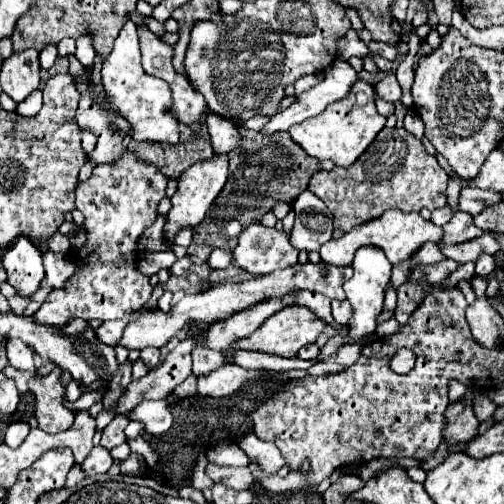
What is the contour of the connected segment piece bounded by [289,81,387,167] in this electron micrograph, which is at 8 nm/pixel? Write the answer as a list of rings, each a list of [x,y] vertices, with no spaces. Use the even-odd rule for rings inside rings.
[[[361,81],[355,83],[349,91],[347,97],[339,99],[339,101],[333,101],[323,113],[303,121],[303,123],[297,123],[289,129],[289,135],[291,139],[301,145],[305,149],[305,153],[309,157],[315,157],[319,161],[325,161],[325,159],[331,159],[337,167],[349,167],[357,161],[357,157],[371,145],[371,141],[375,139],[375,135],[385,127],[385,117],[381,117],[375,109],[375,97],[373,97],[373,89],[371,87],[363,87]],[[359,91],[367,91],[369,93],[369,99],[365,105],[359,105],[355,103],[357,101],[357,93]]]

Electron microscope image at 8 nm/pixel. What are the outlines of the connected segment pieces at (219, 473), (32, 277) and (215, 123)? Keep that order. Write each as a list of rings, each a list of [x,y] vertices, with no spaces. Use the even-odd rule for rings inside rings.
[[[209,461],[205,473],[213,479],[213,483],[221,483],[237,491],[251,489],[255,485],[255,477],[249,471],[249,467],[223,467],[223,465],[213,465],[213,461]]]
[[[19,237],[3,255],[3,267],[7,271],[7,283],[15,287],[21,297],[29,297],[37,291],[45,277],[41,251],[31,239]]]
[[[207,111],[207,129],[209,129],[211,145],[215,147],[215,153],[229,153],[231,149],[239,149],[243,141],[233,121],[225,121],[223,117],[209,111]]]

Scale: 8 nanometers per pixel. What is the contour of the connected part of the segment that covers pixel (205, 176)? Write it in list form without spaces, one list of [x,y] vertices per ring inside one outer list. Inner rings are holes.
[[[213,155],[211,161],[201,161],[197,165],[191,165],[187,169],[187,173],[183,173],[179,177],[179,187],[177,187],[177,193],[171,197],[171,209],[167,213],[167,223],[165,223],[165,241],[167,241],[167,247],[173,245],[175,241],[175,235],[181,231],[181,229],[195,229],[205,213],[209,211],[211,203],[215,201],[215,197],[221,193],[225,181],[227,181],[227,155]]]

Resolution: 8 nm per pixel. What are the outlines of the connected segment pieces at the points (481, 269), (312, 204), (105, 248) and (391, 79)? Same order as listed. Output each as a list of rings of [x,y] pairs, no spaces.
[[[483,255],[475,263],[475,275],[491,275],[493,269],[495,269],[495,259],[491,255]]]
[[[305,189],[293,201],[293,211],[295,211],[295,227],[289,235],[293,247],[305,251],[317,251],[323,243],[331,239],[333,233],[331,211],[309,189]]]
[[[125,151],[123,157],[111,165],[99,165],[97,169],[93,169],[89,181],[77,185],[75,205],[85,215],[83,227],[87,229],[87,243],[77,253],[73,253],[75,275],[67,279],[63,289],[51,291],[45,303],[39,307],[39,311],[31,315],[39,325],[63,329],[73,319],[109,321],[109,319],[119,319],[125,313],[139,311],[145,305],[145,301],[151,297],[153,287],[149,283],[149,277],[135,269],[135,261],[139,255],[137,239],[157,219],[157,205],[165,197],[165,187],[167,179],[159,173],[159,169],[155,165],[139,161],[133,151]]]
[[[393,73],[385,75],[385,77],[375,85],[375,93],[377,93],[377,97],[381,97],[381,99],[385,99],[385,101],[389,101],[389,103],[397,103],[397,101],[401,99],[401,87],[399,87],[395,75],[393,75]]]

